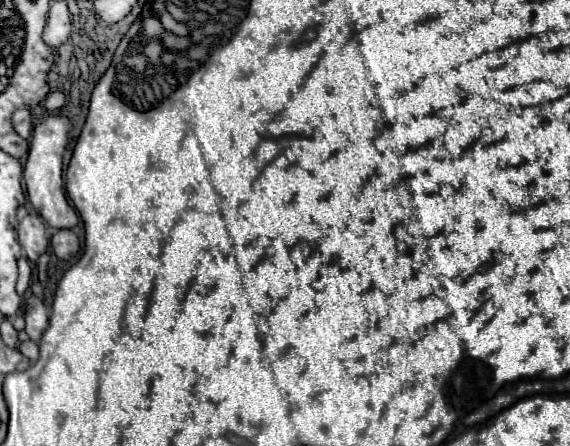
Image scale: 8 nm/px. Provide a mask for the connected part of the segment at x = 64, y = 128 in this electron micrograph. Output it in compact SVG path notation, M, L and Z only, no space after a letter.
M49 115L33 129L29 157L25 163L25 183L27 183L27 195L37 213L43 217L43 221L55 229L73 229L79 223L79 217L75 209L67 203L65 189L63 189L63 153L69 143L71 123L63 115Z

